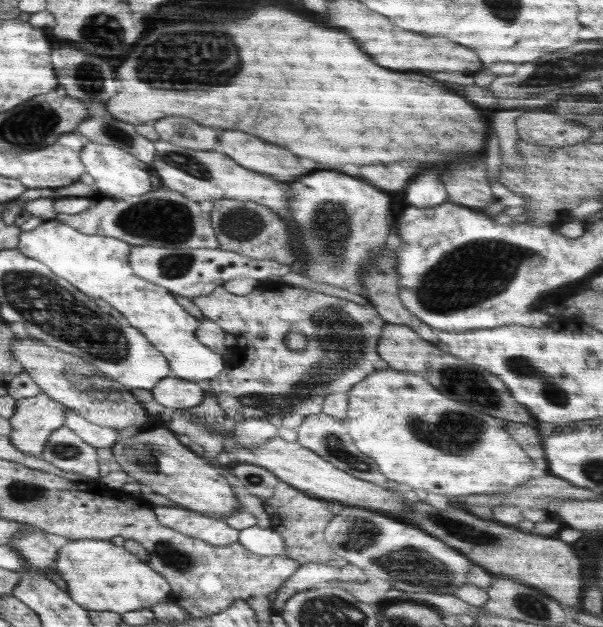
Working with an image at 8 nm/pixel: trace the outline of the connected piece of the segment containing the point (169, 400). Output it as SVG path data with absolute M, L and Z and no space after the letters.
M169 375L158 381L151 392L153 399L160 405L175 408L177 411L200 405L205 396L199 381L188 381Z

